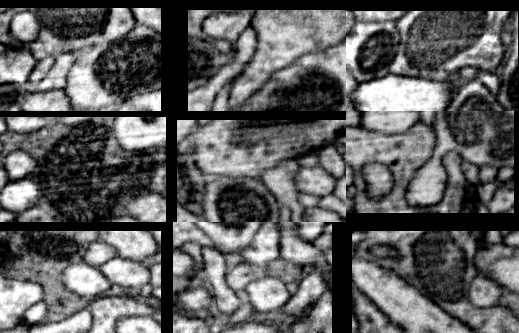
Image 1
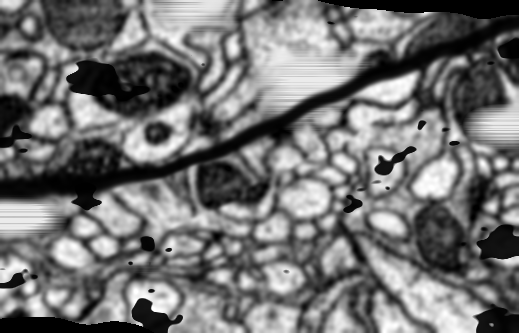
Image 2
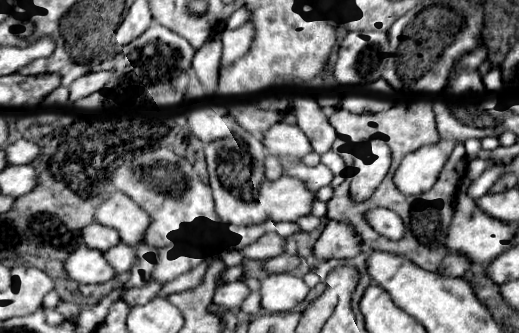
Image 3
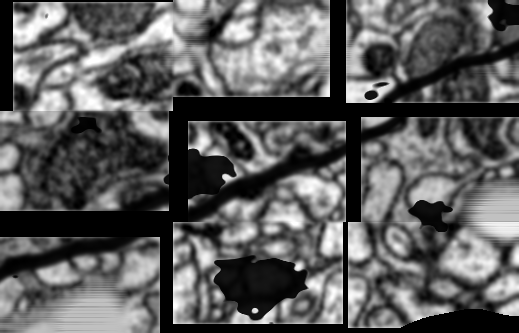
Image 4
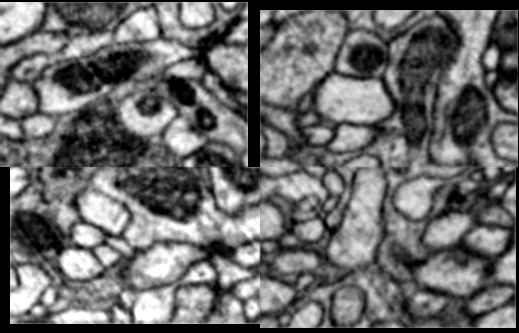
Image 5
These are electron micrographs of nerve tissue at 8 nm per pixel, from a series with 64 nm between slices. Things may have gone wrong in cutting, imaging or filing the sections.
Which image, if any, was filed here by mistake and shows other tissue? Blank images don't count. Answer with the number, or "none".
none

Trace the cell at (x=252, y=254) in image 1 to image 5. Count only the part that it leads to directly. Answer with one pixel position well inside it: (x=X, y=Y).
(x=253, y=255)

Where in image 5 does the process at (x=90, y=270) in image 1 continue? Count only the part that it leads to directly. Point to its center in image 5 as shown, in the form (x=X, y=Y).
(x=79, y=265)

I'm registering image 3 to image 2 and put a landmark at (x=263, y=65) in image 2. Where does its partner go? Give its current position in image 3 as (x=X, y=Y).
(x=260, y=46)

